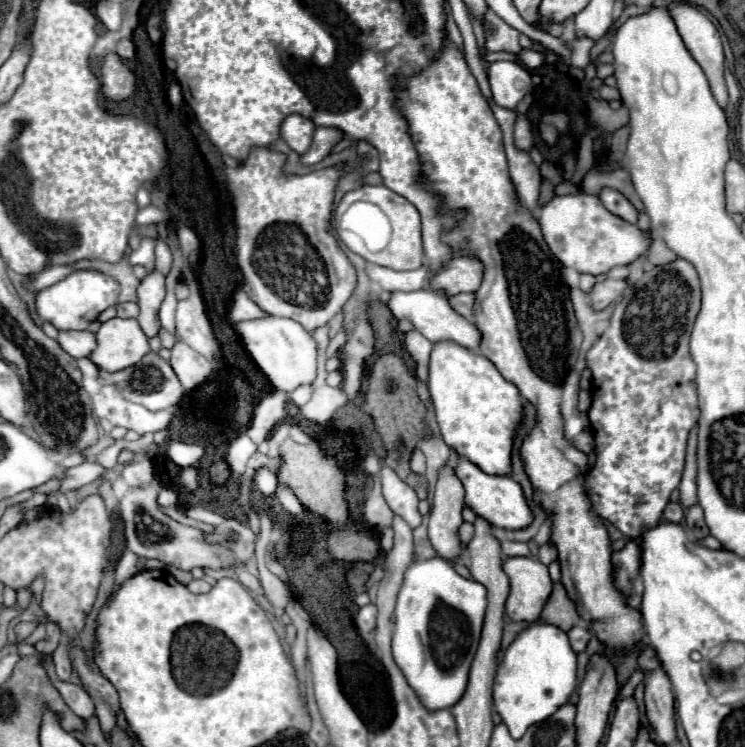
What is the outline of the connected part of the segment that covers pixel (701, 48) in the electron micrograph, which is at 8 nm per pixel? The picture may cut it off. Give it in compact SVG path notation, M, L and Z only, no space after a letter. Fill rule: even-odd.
M678 2L678 4L672 4L670 8L670 14L678 26L678 32L686 44L686 48L690 50L690 54L694 56L694 60L700 64L700 68L704 70L708 82L710 82L710 90L716 98L716 102L726 108L728 104L728 90L726 90L726 82L724 82L724 52L722 52L722 42L720 42L720 36L718 36L718 30L714 28L714 24L706 18L706 14L690 4L684 4L684 2Z

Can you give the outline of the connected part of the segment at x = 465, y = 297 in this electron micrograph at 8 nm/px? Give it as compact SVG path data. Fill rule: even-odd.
M456 294L450 298L450 304L454 306L454 310L458 310L462 316L472 318L474 320L474 294Z

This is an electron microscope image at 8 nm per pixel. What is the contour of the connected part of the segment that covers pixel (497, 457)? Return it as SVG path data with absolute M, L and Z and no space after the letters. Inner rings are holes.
M438 342L430 354L430 378L428 378L430 396L436 410L436 420L444 442L458 452L458 456L474 462L480 470L494 476L512 476L512 442L516 430L524 416L524 404L520 390L502 378L496 366L482 356L480 352L466 350L454 342Z

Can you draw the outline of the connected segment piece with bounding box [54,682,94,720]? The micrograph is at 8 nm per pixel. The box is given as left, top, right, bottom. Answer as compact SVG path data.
M60 682L54 684L56 690L62 694L64 702L68 704L68 708L78 714L80 718L88 720L94 714L94 702L90 702L90 696L86 694L86 690L78 684L70 684L70 682Z

